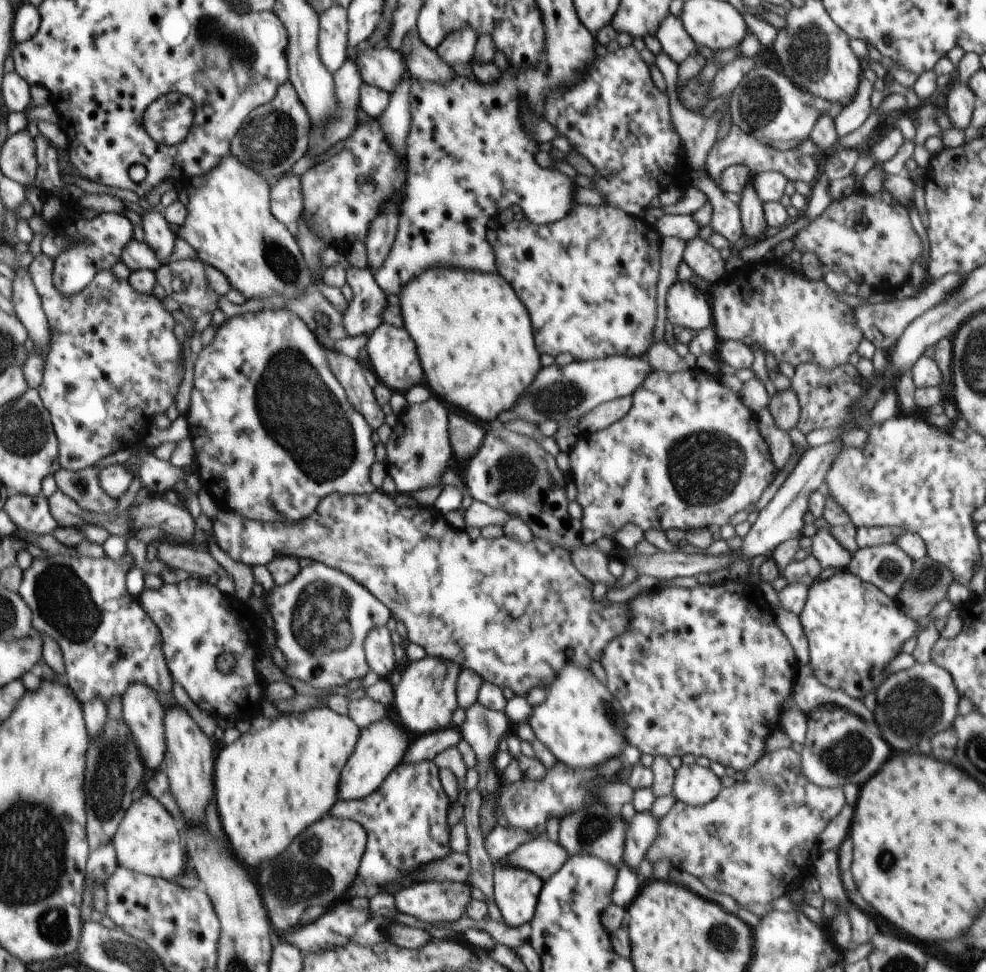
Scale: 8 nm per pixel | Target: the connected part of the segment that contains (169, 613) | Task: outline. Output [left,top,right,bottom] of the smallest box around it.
[137,576,266,724]

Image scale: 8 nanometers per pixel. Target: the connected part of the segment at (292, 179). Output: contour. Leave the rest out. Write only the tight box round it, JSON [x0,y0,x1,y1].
[270,173,303,229]

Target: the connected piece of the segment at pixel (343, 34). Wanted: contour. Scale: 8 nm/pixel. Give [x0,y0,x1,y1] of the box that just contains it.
[318,3,350,72]

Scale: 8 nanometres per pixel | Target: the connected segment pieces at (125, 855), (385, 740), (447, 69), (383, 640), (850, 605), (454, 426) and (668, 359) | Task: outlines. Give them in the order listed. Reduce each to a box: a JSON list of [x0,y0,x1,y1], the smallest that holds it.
[[112,790,186,881],[338,718,413,800],[400,29,455,84],[364,626,394,679],[799,570,920,698],[448,412,486,463],[646,339,697,373]]

